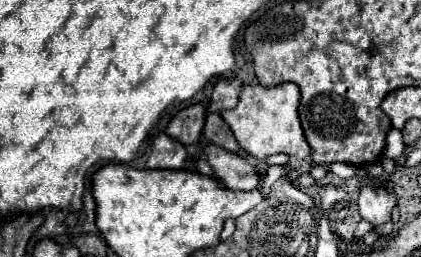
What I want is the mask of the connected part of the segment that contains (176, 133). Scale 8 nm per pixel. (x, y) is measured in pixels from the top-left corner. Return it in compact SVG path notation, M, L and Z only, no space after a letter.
M201 103L179 111L167 125L167 129L165 129L167 135L183 145L199 143L199 137L203 133L203 125L205 125L205 111L207 111L207 107Z

